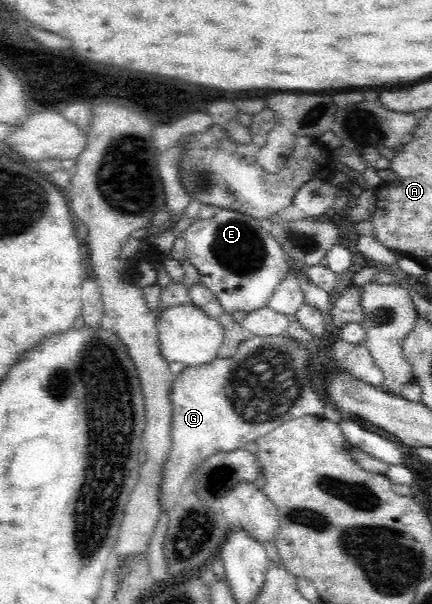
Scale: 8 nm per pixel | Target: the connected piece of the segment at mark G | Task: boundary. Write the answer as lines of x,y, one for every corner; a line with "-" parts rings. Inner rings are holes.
254,335
249,337
248,340
239,343
235,355
227,358
215,358
211,363
203,363
203,365
195,365
195,367
185,367
183,374
177,375
170,385
170,406
172,414
171,422
171,437
172,444
167,454
164,466
162,467
162,482
160,491
160,504
163,510
168,515
168,527
166,535
164,536
164,551
167,555
167,567
169,567
169,575
177,581
185,579
185,575
189,575
191,571
195,569
201,569
201,567
207,567
207,563
210,563
212,558
216,555
217,551
221,548
221,545
225,543
226,529
219,523
219,515
215,513
215,517
205,517
207,515
207,507
203,500
199,498
195,489
197,489
197,480
193,478
193,473
211,457
219,452
228,452
236,450
237,448
244,447
249,441
256,441
257,438
267,435
270,431
275,430
277,427
283,425
291,419
297,419
304,415
322,415
324,413
325,402
322,394
317,390
315,385
315,378
313,378
312,365
317,362
316,350
314,345
303,346
298,341
284,335
277,335
277,337
255,337

